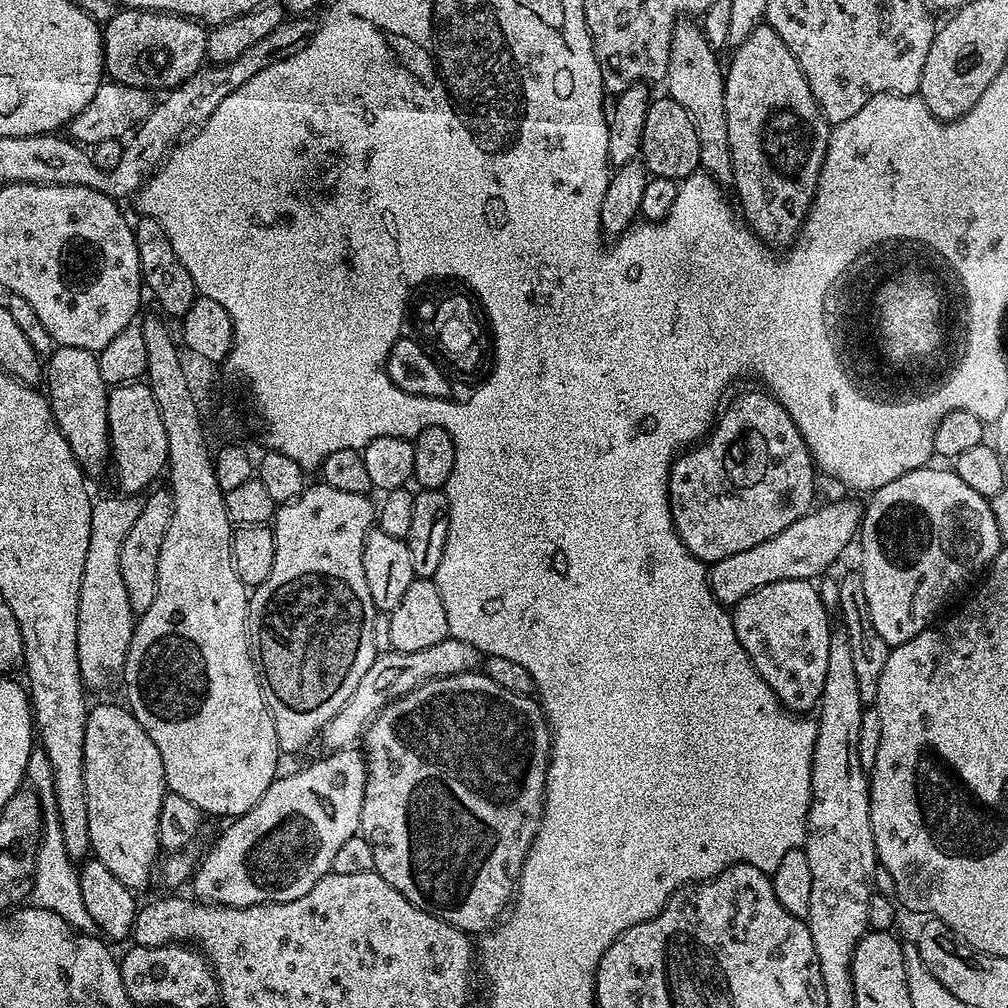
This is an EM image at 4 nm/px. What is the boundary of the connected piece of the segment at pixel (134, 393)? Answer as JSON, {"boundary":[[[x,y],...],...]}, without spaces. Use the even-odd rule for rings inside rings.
{"boundary":[[[129,382],[127,384],[118,384],[115,385],[109,391],[108,394],[108,438],[110,441],[110,464],[111,467],[116,467],[116,480],[120,483],[119,490],[124,494],[140,494],[149,487],[148,483],[155,478],[156,475],[163,473],[165,471],[166,465],[168,463],[168,443],[166,442],[166,426],[162,426],[162,414],[160,413],[160,407],[158,402],[154,402],[154,394],[147,386],[147,383],[144,382]]]}

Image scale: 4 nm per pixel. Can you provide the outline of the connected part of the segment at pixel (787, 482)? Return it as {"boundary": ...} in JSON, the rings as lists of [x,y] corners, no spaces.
{"boundary":[[[764,392],[742,393],[729,408],[727,405],[717,415],[707,437],[684,454],[689,456],[681,455],[672,462],[672,470],[668,473],[668,505],[672,507],[672,521],[684,545],[699,560],[715,562],[738,550],[756,546],[786,530],[786,526],[802,518],[813,507],[812,495],[816,492],[818,472],[812,453],[791,414],[775,396]]]}

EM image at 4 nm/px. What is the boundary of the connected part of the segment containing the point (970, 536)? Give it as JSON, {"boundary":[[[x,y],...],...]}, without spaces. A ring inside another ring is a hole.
{"boundary":[[[932,467],[915,468],[902,474],[902,478],[894,478],[894,482],[886,482],[886,486],[875,489],[871,493],[872,501],[862,512],[858,544],[860,540],[864,547],[862,575],[866,602],[870,602],[874,628],[890,646],[910,642],[910,638],[922,634],[922,630],[941,615],[944,600],[950,599],[975,572],[983,573],[1002,547],[989,497],[978,494],[978,490],[970,490],[951,467]]]}

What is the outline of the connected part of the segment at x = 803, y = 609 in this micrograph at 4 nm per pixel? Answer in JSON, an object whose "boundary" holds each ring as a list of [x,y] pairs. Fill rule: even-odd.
{"boundary":[[[811,579],[779,580],[754,589],[746,598],[742,598],[731,609],[733,630],[746,650],[750,659],[765,682],[774,690],[774,694],[785,709],[798,714],[808,714],[817,707],[820,695],[824,693],[826,682],[826,662],[830,662],[830,638],[833,625],[828,625],[828,612],[824,609],[824,600]]]}

